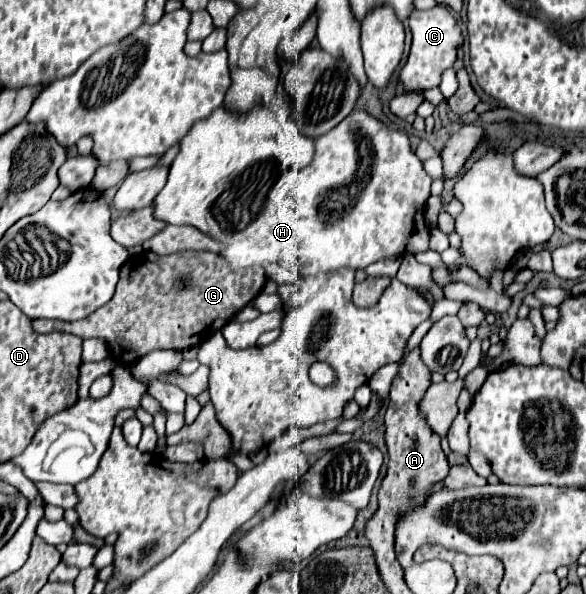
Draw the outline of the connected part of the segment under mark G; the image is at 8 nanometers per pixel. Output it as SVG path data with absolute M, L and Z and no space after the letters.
M143 251L139 255L133 255L125 261L119 283L115 289L115 295L111 301L103 307L99 307L91 317L85 317L83 321L47 321L47 319L33 319L33 329L37 333L53 333L53 331L65 331L73 333L81 339L87 337L99 337L109 343L111 355L121 365L133 363L133 349L139 357L153 349L187 349L195 347L205 341L211 333L225 327L245 305L249 305L263 289L265 285L265 273L261 271L261 281L253 279L251 285L245 285L245 279L233 271L229 271L215 253L201 253L201 251L181 251L173 255L157 255L151 251Z

